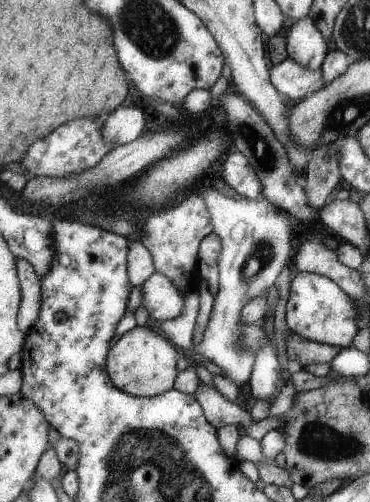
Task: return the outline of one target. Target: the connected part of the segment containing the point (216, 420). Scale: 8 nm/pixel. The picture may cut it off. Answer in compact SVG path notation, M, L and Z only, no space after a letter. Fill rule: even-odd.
M200 382L199 388L195 390L193 396L202 405L207 420L216 429L233 424L247 427L254 422L250 412L246 412L241 406L231 402L214 385L206 385Z

